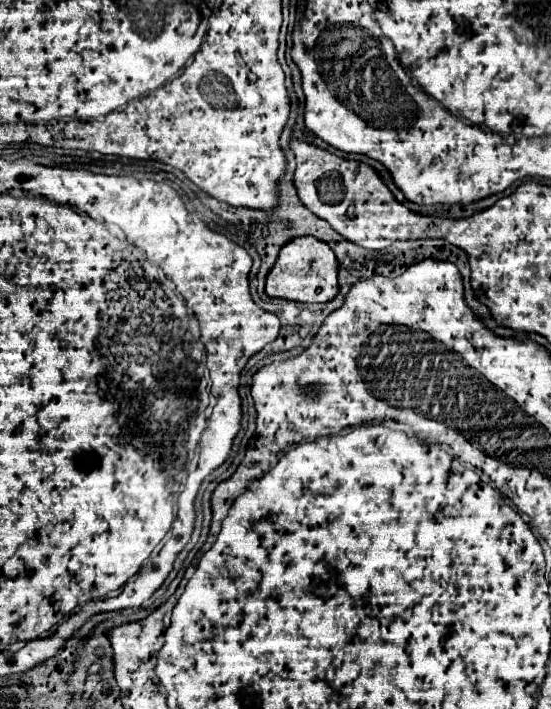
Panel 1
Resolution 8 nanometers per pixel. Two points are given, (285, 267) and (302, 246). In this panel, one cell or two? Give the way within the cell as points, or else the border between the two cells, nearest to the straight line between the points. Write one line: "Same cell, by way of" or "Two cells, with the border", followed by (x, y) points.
Same cell, by way of (295, 258)

